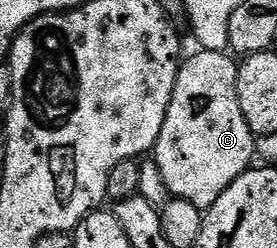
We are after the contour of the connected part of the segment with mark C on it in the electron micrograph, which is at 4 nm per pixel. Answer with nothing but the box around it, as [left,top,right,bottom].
[154,49,257,209]

